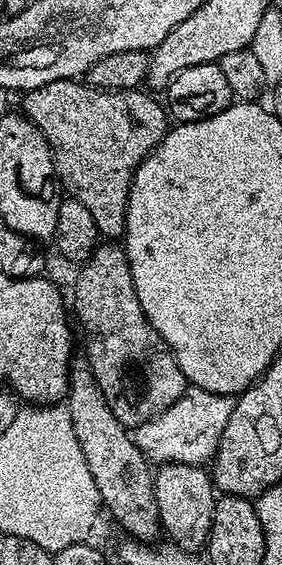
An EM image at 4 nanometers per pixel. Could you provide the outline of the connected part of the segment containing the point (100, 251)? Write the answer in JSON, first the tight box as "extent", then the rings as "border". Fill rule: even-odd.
{"extent":[74,241,186,429],"border":[[[112,241],[97,246],[95,253],[79,268],[74,293],[76,315],[84,326],[85,337],[88,338],[86,358],[92,372],[96,374],[110,409],[118,417],[118,421],[122,421],[122,425],[129,429],[138,428],[152,419],[157,419],[166,409],[170,409],[170,405],[174,405],[184,396],[186,380],[178,361],[172,356],[171,349],[156,332],[138,301],[127,250]]]}

